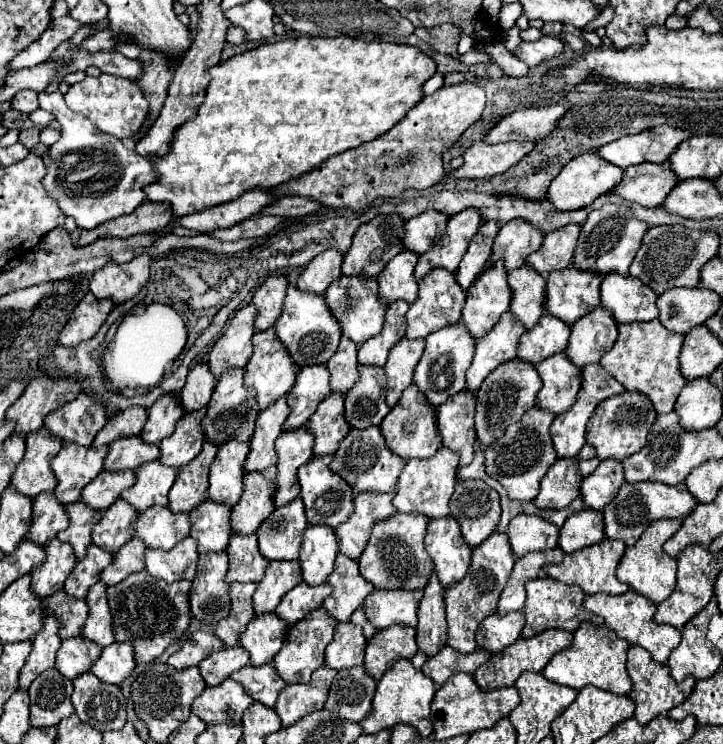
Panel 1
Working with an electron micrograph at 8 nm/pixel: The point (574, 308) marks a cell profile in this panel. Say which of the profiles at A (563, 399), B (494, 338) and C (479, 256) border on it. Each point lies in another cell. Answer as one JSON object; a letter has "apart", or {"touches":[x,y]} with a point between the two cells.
{"A":"apart","B":"apart","C":"apart"}

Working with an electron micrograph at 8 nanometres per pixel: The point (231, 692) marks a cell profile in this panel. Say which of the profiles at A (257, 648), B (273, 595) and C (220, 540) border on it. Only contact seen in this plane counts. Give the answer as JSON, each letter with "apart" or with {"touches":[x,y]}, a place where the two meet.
{"A":"apart","B":"apart","C":"apart"}

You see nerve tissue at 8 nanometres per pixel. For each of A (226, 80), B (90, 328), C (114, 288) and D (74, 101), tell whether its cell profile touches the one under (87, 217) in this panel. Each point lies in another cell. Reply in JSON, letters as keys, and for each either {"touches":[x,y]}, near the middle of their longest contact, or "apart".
{"A":{"touches":[153,182]},"B":"apart","C":"apart","D":{"touches":[91,121]}}

